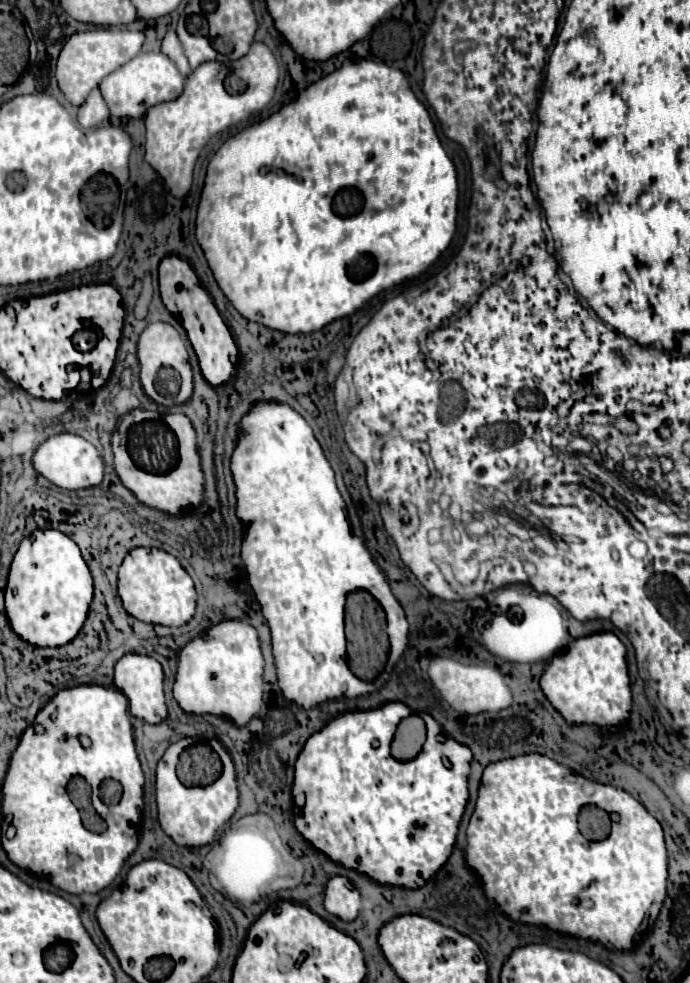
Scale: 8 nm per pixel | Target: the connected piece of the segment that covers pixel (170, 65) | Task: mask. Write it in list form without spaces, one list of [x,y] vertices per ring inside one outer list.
[[[142,52],[100,82],[100,92],[110,108],[110,114],[118,118],[140,118],[154,104],[178,98],[182,94],[182,88],[184,78],[176,70],[174,62],[162,52]]]

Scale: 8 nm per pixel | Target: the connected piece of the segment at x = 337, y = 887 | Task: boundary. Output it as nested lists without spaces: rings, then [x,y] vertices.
[[[334,876],[326,884],[324,908],[330,914],[338,916],[340,920],[352,922],[360,912],[360,892],[352,886],[350,880],[342,876]]]

